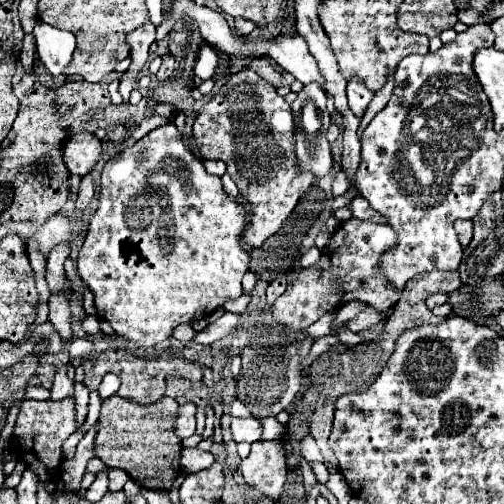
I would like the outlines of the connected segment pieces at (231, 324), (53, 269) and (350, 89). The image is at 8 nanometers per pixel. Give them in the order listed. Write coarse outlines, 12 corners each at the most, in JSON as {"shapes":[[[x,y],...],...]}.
{"shapes":[[[224,313],[192,341],[210,345],[236,329],[240,315]],[[58,243],[48,255],[46,281],[50,291],[66,283],[64,261],[70,243]],[[352,75],[346,95],[352,113],[364,115],[374,93]]]}

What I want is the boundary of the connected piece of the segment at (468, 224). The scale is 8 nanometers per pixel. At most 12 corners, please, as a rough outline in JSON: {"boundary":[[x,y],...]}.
{"boundary":[[470,219],[454,221],[460,245],[468,247],[472,239]]}

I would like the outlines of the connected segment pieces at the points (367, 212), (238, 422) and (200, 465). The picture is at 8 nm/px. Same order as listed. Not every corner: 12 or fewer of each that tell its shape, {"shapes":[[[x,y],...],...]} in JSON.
{"shapes":[[[364,197],[352,199],[350,209],[356,219],[386,223]],[[256,417],[232,419],[230,431],[236,443],[254,443],[262,435]],[[182,449],[180,467],[198,473],[214,463],[212,453]]]}

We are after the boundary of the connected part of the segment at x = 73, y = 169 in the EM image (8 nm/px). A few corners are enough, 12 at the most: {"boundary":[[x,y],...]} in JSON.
{"boundary":[[76,133],[62,145],[72,175],[92,171],[102,155],[94,133]]}

